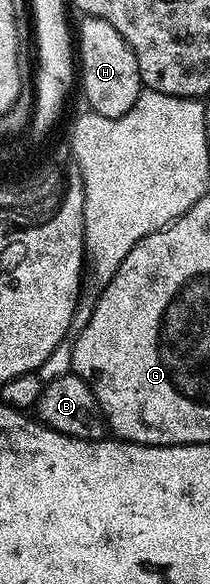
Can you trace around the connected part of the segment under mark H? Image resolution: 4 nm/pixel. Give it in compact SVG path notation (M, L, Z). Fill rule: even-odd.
M96 17L82 18L81 28L75 31L75 47L79 52L79 87L85 90L85 99L92 110L103 117L123 117L141 96L143 84L135 53L127 41L107 21Z

